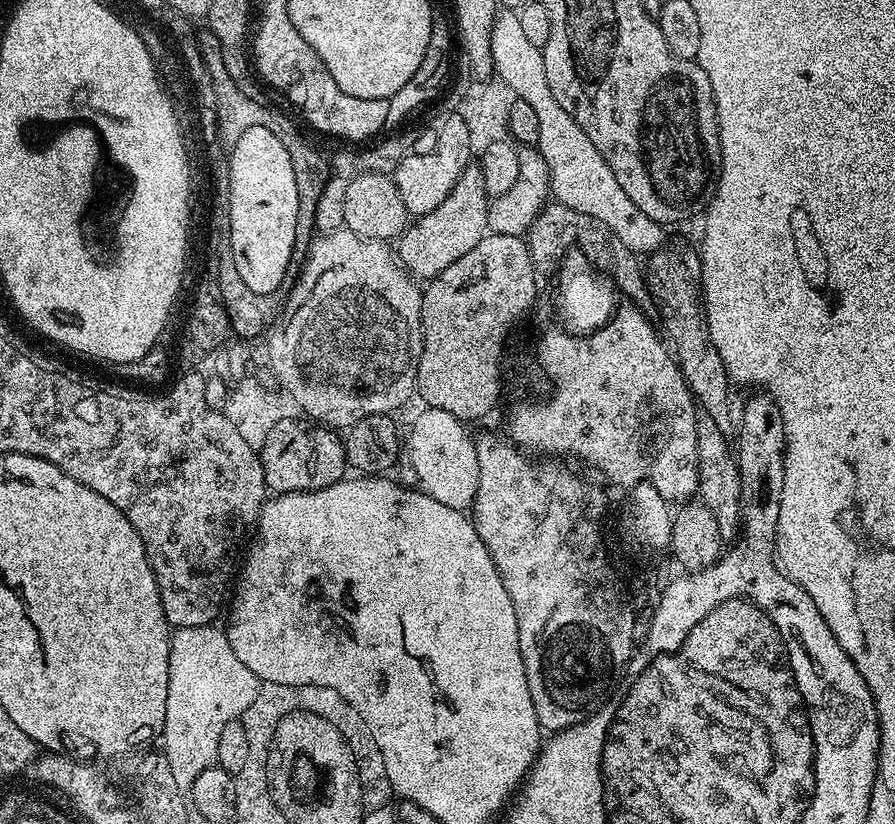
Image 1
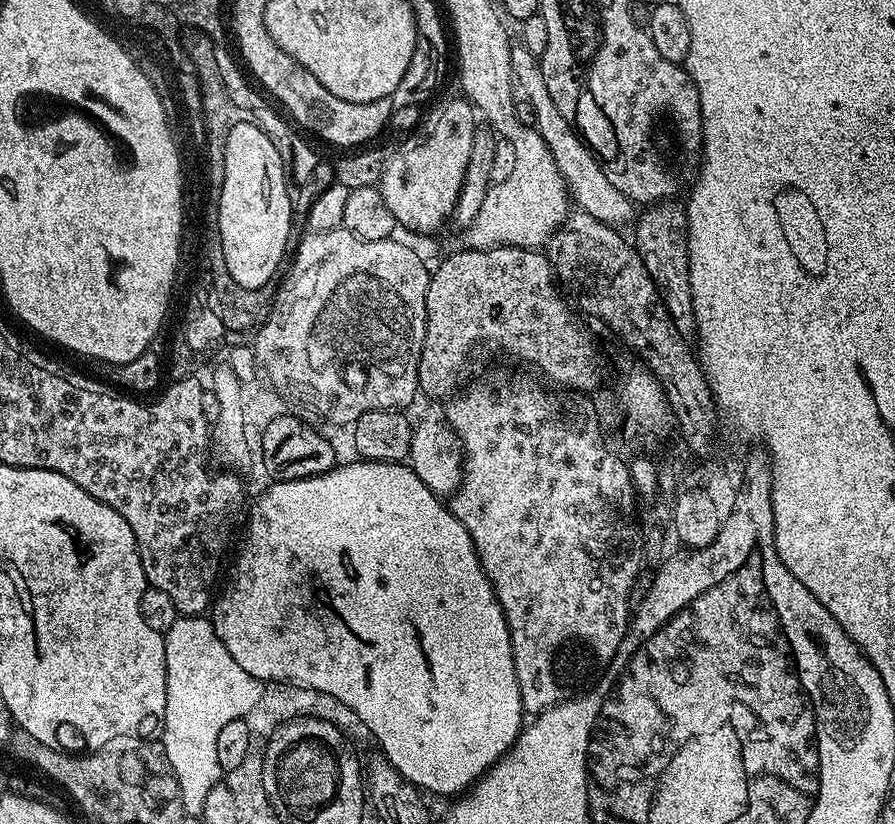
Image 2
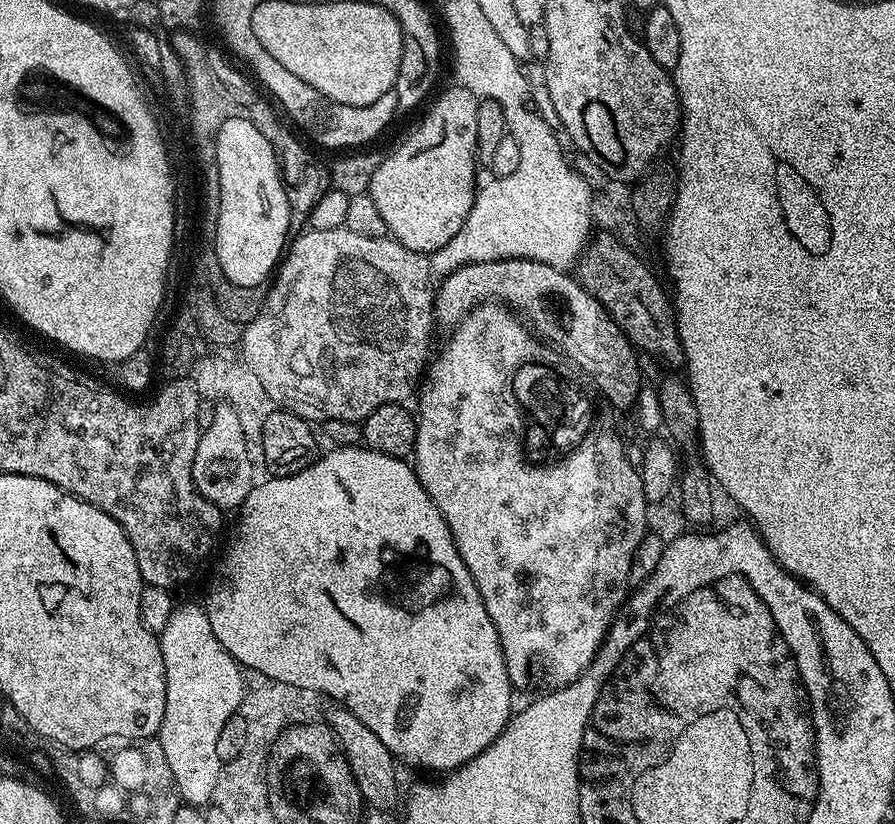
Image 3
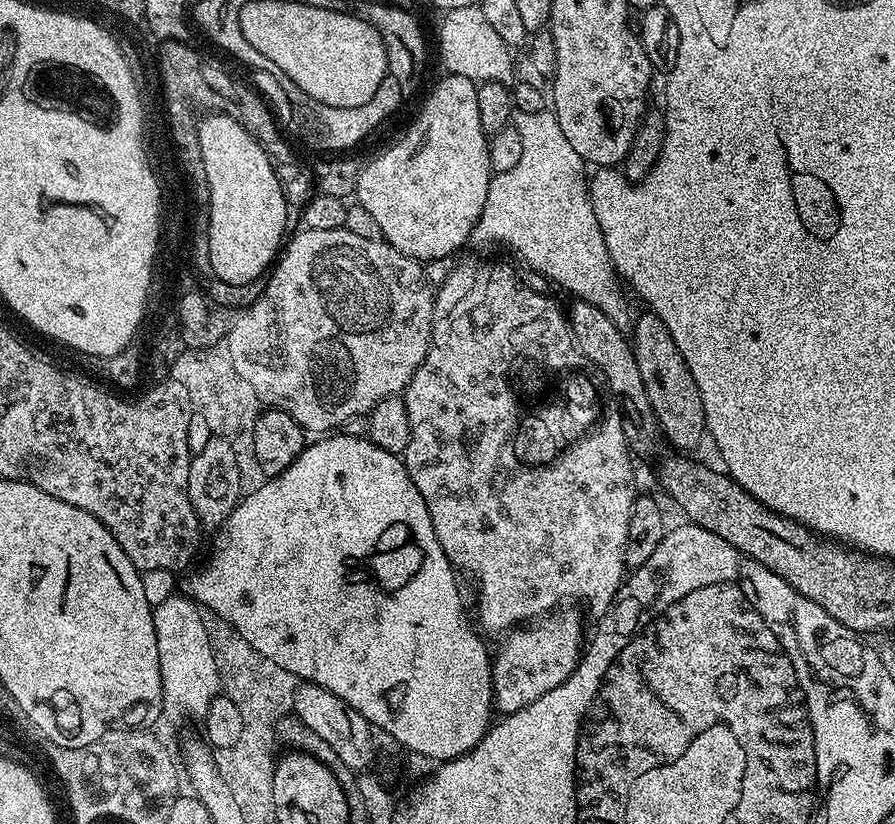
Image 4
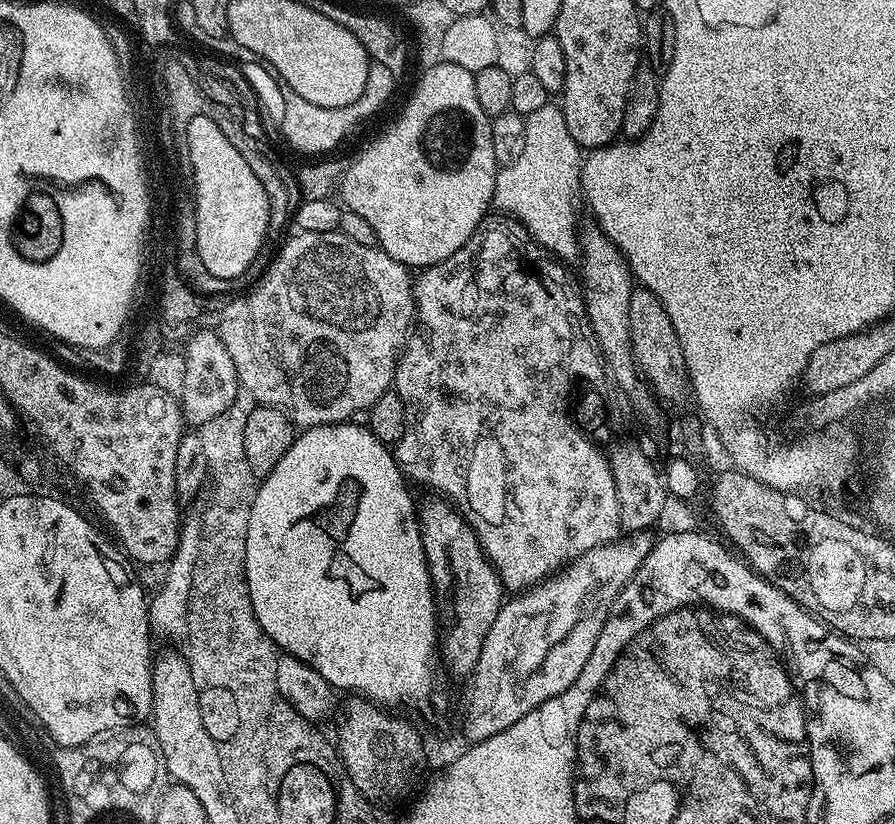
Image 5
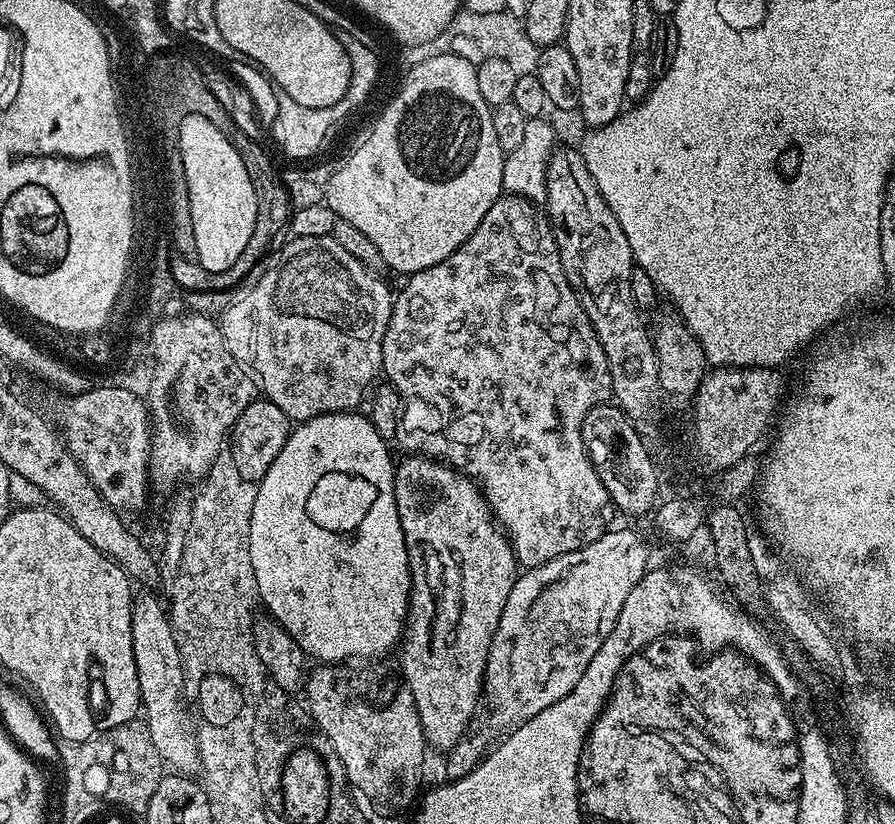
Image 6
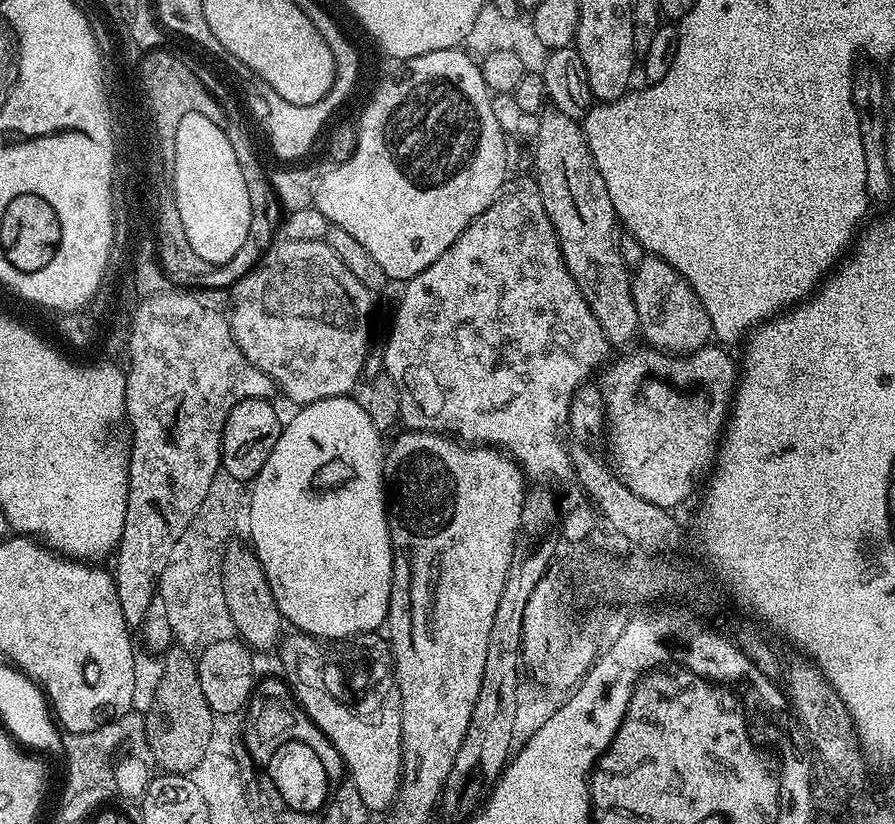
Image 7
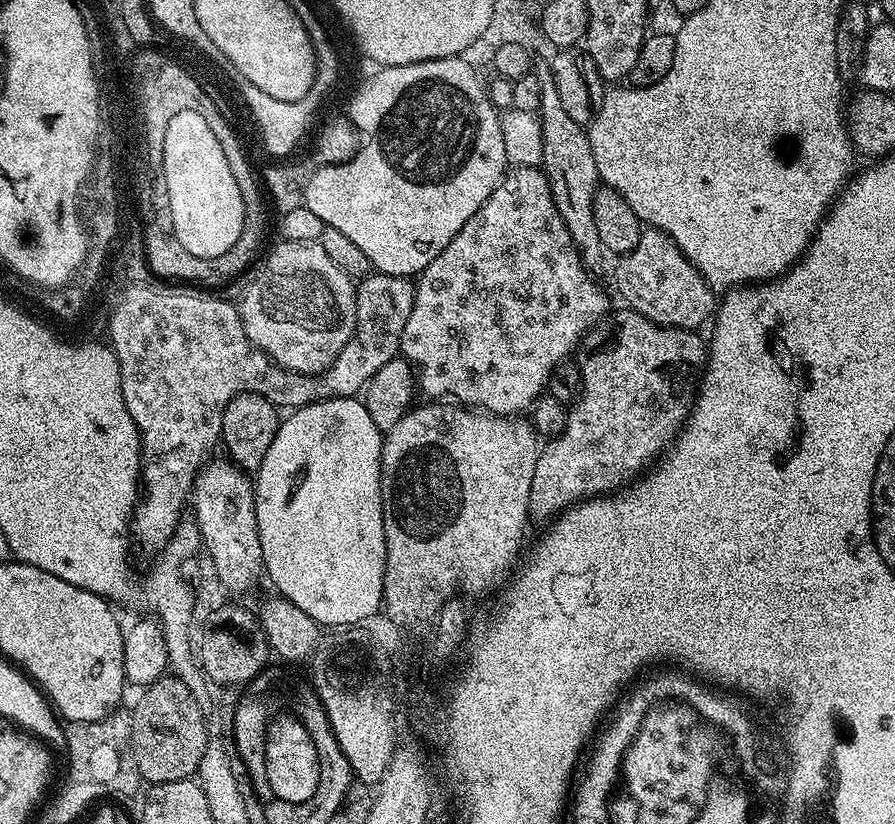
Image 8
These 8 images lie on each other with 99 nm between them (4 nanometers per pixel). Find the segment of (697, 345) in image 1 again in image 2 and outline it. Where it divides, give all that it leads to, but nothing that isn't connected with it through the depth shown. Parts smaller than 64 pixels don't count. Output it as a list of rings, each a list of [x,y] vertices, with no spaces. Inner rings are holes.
[[[670,199],[647,205],[641,211],[644,213],[635,217],[634,247],[650,278],[656,283],[656,289],[666,310],[670,310],[670,318],[674,318],[674,326],[678,326],[678,334],[692,338],[696,334],[696,319],[688,277],[688,210],[683,203],[676,203],[680,202]]]

